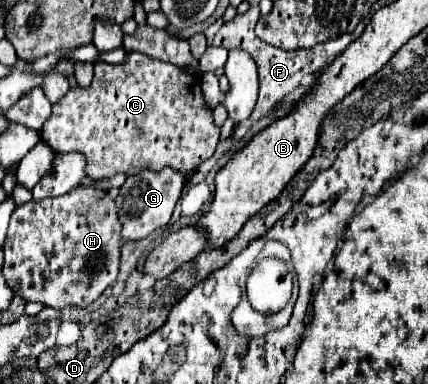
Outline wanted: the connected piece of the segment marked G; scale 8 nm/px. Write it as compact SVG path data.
M165 167L163 171L145 171L127 177L127 181L119 189L119 197L115 199L119 221L121 221L121 237L125 241L137 241L137 239L145 239L155 229L165 227L173 215L175 203L181 197L183 185L185 185L185 177L169 167Z

